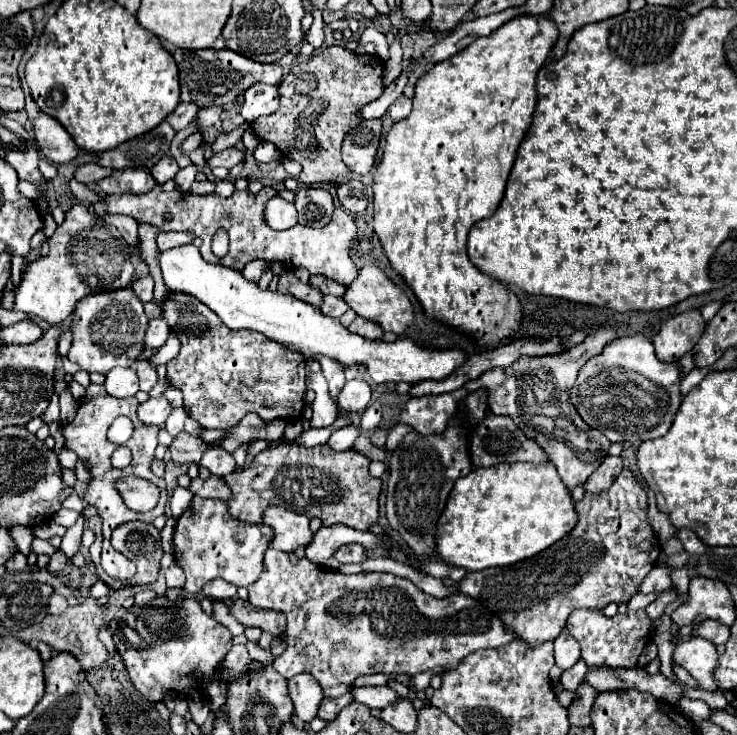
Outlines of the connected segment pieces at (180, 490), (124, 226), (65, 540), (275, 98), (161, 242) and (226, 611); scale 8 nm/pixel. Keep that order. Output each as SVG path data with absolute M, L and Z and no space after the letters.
M176 487L172 497L170 497L170 509L172 509L172 515L174 517L180 517L186 507L190 505L190 499L192 499L192 493L190 489L184 489L184 487Z
M102 215L100 219L106 221L110 227L116 227L120 231L120 235L126 239L126 243L130 243L130 247L136 247L136 243L138 243L138 225L132 217Z
M78 515L76 523L72 527L66 529L66 535L62 537L62 545L60 545L60 551L64 551L72 563L72 555L80 549L80 537L82 537L82 531L84 531L84 515Z
M256 83L244 91L244 105L240 115L246 122L253 122L262 115L272 115L280 107L280 95L276 85Z
M164 231L158 235L158 247L160 249L172 249L172 247L180 247L180 245L188 245L192 243L196 237L190 231Z
M214 601L214 617L232 631L232 635L242 635L244 633L244 625L230 613L230 607L224 601Z

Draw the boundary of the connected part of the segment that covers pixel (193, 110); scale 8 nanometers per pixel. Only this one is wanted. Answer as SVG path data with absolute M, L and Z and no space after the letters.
M180 103L174 111L172 111L172 115L168 115L166 117L166 121L176 129L176 131L180 131L180 129L184 129L194 117L196 117L196 113L198 113L198 107L196 107L196 103Z

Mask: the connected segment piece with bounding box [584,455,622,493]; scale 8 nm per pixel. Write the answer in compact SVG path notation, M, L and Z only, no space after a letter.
M608 455L602 461L602 465L588 477L588 481L584 483L584 489L590 493L608 491L610 485L614 483L614 479L620 475L620 471L622 471L622 459Z

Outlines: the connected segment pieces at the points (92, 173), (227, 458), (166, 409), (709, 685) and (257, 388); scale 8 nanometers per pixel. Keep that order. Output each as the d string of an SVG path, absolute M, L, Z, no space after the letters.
M84 163L84 165L80 165L76 169L76 175L74 177L80 183L96 183L96 181L108 177L108 175L112 175L110 167L98 167L96 163Z
M210 447L202 455L200 465L206 467L212 475L218 475L218 477L226 477L226 475L234 473L234 469L236 469L234 457L228 451L224 451L222 447Z
M164 395L162 397L152 397L152 399L148 399L146 403L142 403L138 407L138 419L142 423L162 427L166 423L170 411L172 411L172 405Z
M690 639L674 649L672 661L682 665L704 691L716 691L718 681L714 673L718 669L718 657L714 643L708 643L706 639Z
M170 293L162 309L164 309L162 317L168 321L170 329L176 331L182 343L178 357L166 363L168 381L184 393L184 409L202 427L228 429L234 427L250 411L258 413L264 421L272 419L292 421L302 417L304 393L306 393L306 369L304 369L306 359L300 353L256 331L232 331L230 327L224 327L220 317L214 311L208 311L208 307L204 307L204 303L200 303L198 299L192 299L192 295Z

